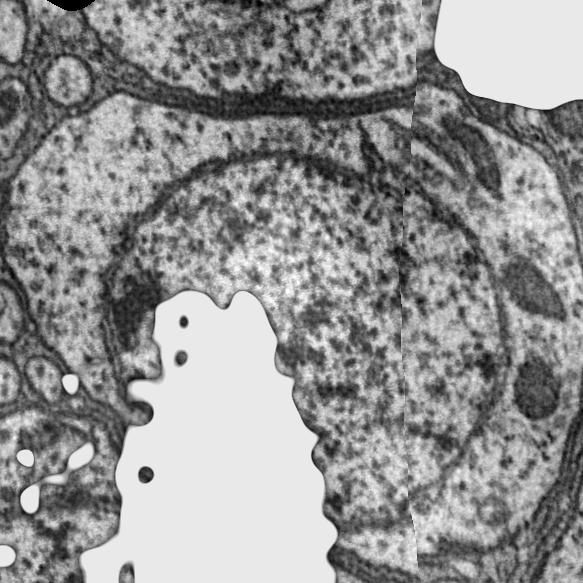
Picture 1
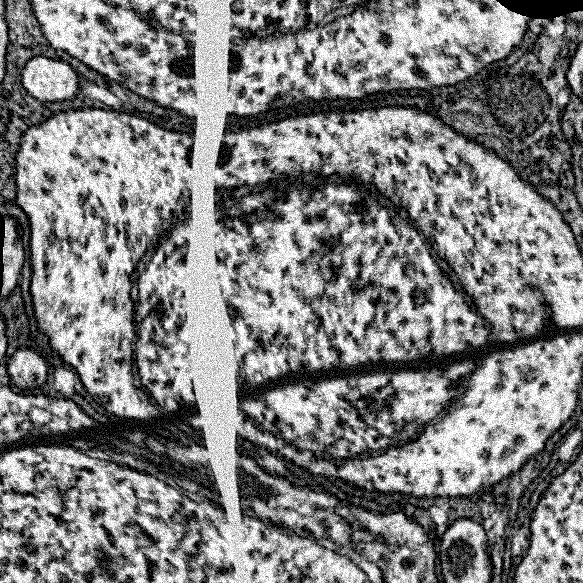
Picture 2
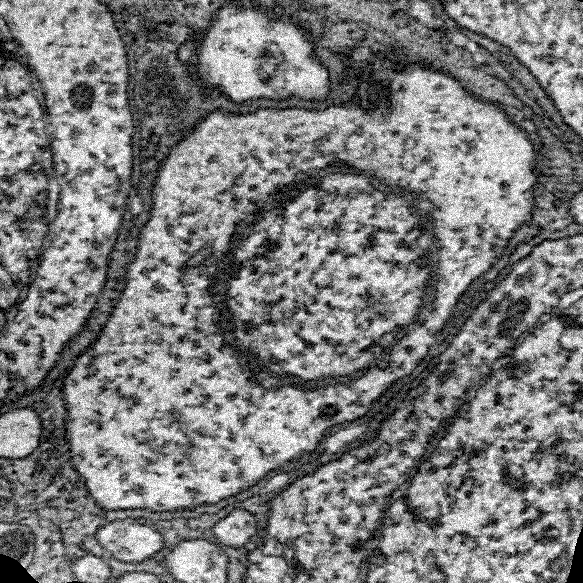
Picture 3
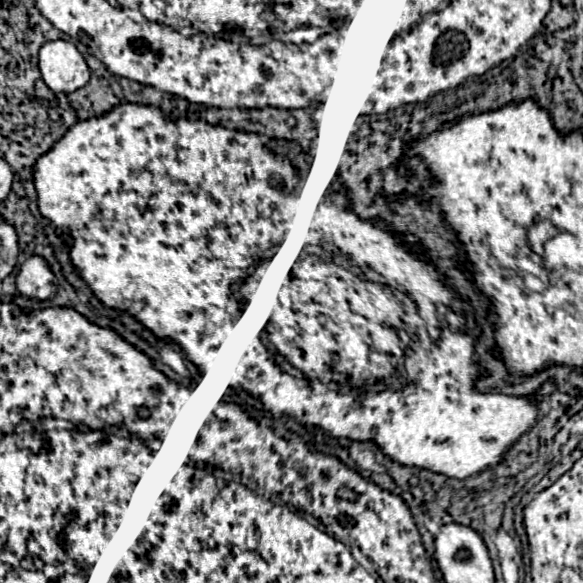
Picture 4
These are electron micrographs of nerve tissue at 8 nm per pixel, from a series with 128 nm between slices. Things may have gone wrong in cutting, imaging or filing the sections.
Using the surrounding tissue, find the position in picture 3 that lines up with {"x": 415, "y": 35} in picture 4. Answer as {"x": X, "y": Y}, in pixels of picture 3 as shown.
{"x": 60, "y": 123}

